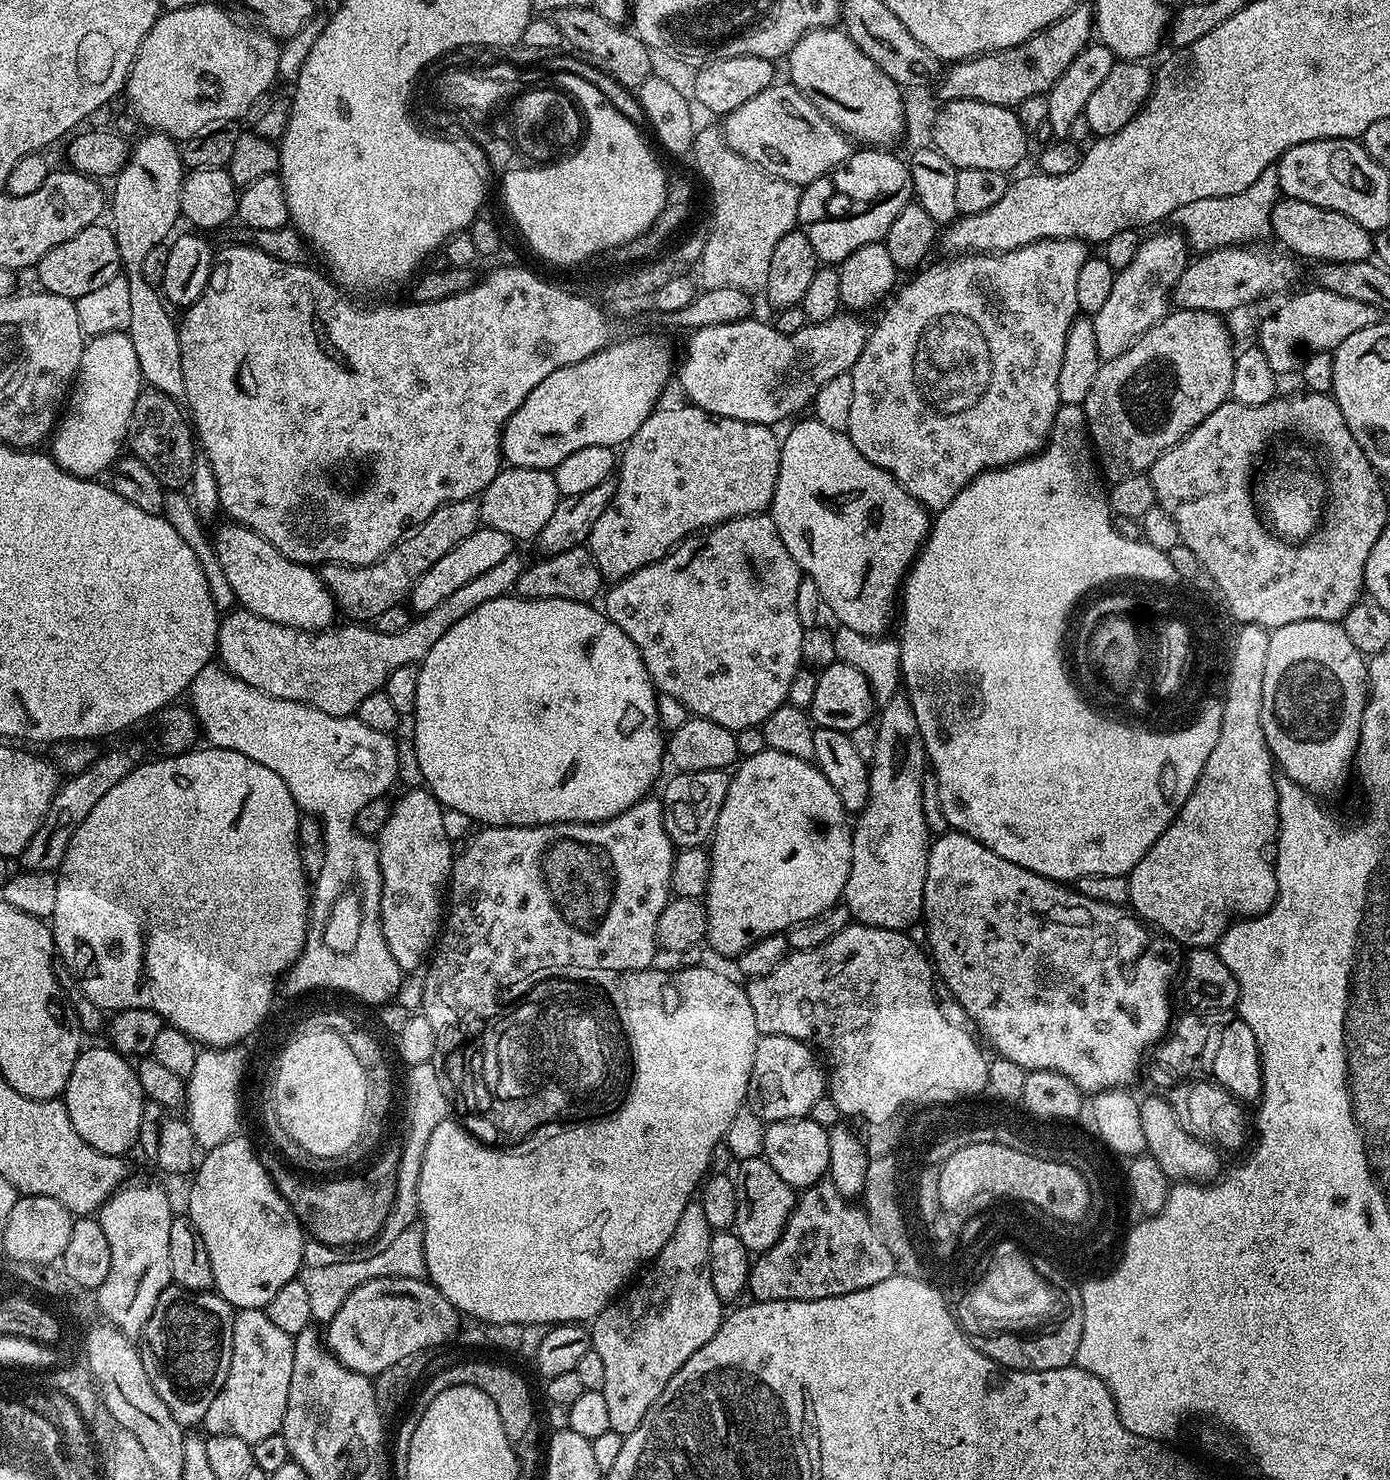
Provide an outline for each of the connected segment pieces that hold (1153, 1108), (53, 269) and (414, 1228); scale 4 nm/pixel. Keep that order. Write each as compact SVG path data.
M1160 1096L1143 1097L1140 1100L1142 1114L1142 1134L1146 1134L1146 1152L1153 1156L1162 1166L1172 1182L1212 1182L1221 1175L1221 1153L1207 1140L1200 1140L1197 1136L1187 1132L1182 1122L1174 1114L1171 1099Z
M104 222L86 226L78 230L74 238L62 242L62 246L54 246L54 250L50 250L50 254L42 257L34 269L34 275L40 279L39 287L43 291L53 292L74 301L84 294L91 294L94 290L101 289L106 282L121 275L121 272L116 233Z
M417 1219L398 1234L391 1245L381 1253L359 1258L337 1265L303 1267L298 1279L309 1293L311 1314L315 1321L327 1322L337 1314L339 1307L346 1298L366 1281L377 1280L382 1277L408 1277L415 1280L427 1277L428 1267L425 1262L425 1224Z

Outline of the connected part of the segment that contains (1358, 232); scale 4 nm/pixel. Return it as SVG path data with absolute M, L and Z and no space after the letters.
M1278 200L1273 208L1271 235L1280 239L1279 247L1287 250L1293 257L1305 256L1308 260L1316 260L1315 262L1358 262L1369 259L1374 252L1373 233L1358 226L1354 218L1346 218L1346 214L1338 214L1338 210L1314 206L1301 200Z

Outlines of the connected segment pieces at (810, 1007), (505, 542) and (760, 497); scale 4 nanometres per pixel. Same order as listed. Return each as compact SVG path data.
M859 922L849 923L842 934L834 934L830 942L818 946L814 950L805 952L789 951L788 957L782 962L782 966L770 970L770 974L759 976L748 980L746 991L750 998L750 1010L754 1010L754 1022L757 1033L765 1036L785 1036L802 1040L809 1045L815 1046L822 1053L826 1061L826 1095L838 1106L841 1117L861 1116L869 1125L880 1123L880 1116L888 1116L894 1108L900 1108L904 1100L921 1098L951 1098L953 1096L965 1096L965 1093L975 1093L982 1090L987 1076L984 1074L983 1060L980 1060L979 1053L974 1053L969 1047L963 1047L962 1058L958 1060L952 1054L952 1026L944 1017L940 1004L936 1001L936 992L932 989L934 981L934 965L926 955L925 949L920 948L908 937L909 933L895 928L875 928L869 924Z
M481 526L474 534L470 534L470 538L458 542L458 546L450 550L450 554L445 554L439 562L434 562L434 566L430 566L430 570L426 570L426 574L422 574L418 582L414 582L410 593L411 611L419 614L434 610L434 606L439 606L444 599L450 598L454 590L466 586L470 578L478 578L478 574L498 566L498 562L503 562L512 551L514 551L514 541L510 534L502 534L502 530Z
M695 406L664 407L651 412L646 422L642 422L623 445L618 456L616 493L588 535L586 547L592 553L601 577L608 582L621 580L642 566L658 562L687 536L739 516L763 513L772 502L778 482L782 440L772 433L775 431L769 425L722 418Z

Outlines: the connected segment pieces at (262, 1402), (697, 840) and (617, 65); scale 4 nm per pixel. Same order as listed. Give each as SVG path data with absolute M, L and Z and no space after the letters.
M241 1308L233 1315L230 1370L222 1390L218 1390L218 1398L206 1410L202 1428L208 1436L230 1434L253 1445L283 1429L290 1374L294 1370L293 1339L270 1322L263 1308Z
M724 770L676 772L669 778L662 795L664 825L666 834L677 849L699 848L711 841L718 822L718 810L722 810L722 802L726 798L729 779L729 773Z
M590 6L558 10L554 19L567 47L577 48L578 51L600 60L599 67L611 74L624 88L636 90L645 79L652 76L648 45L643 44L640 37L627 27L606 22L606 18L602 18L602 14L598 14Z

